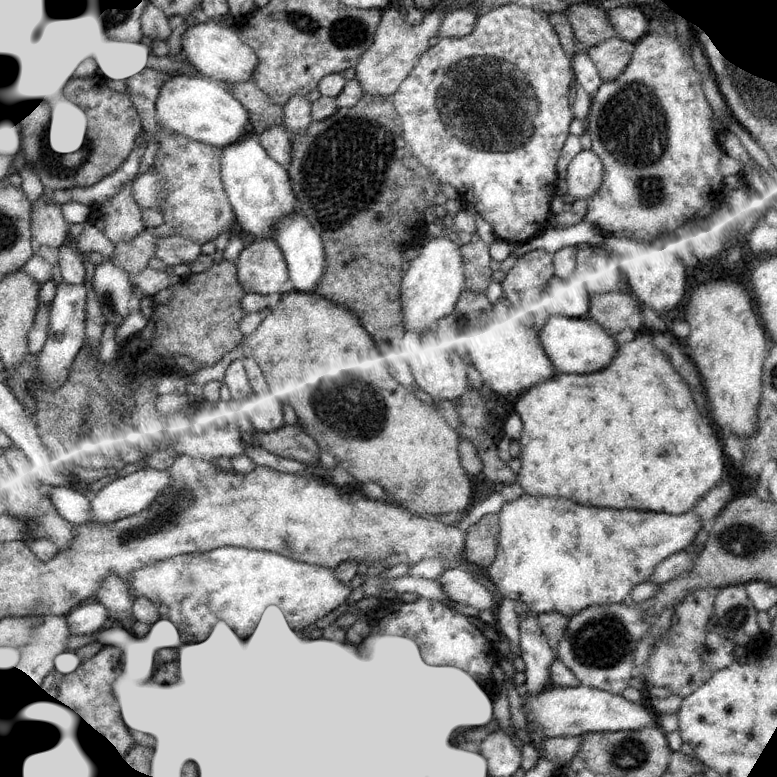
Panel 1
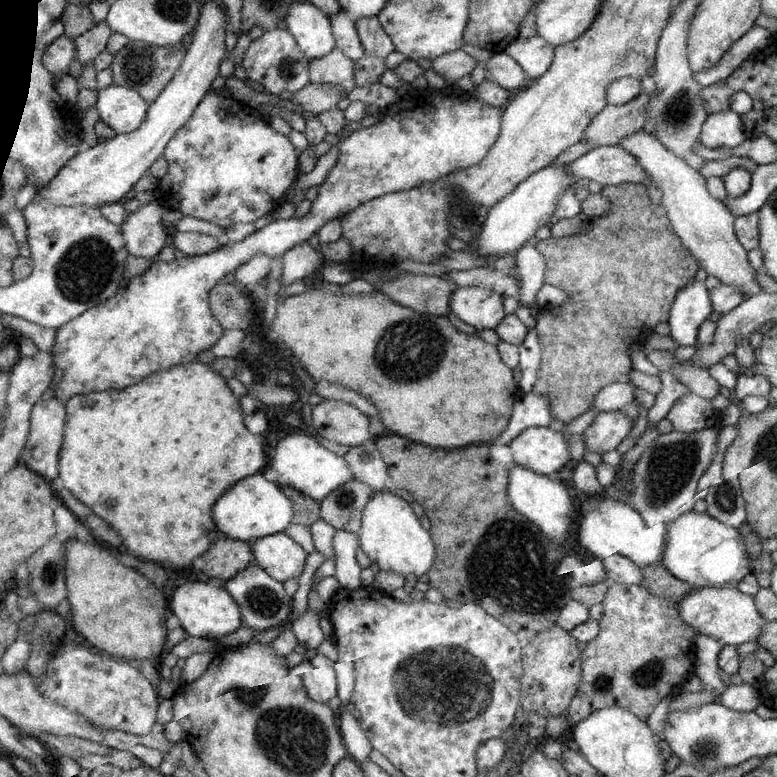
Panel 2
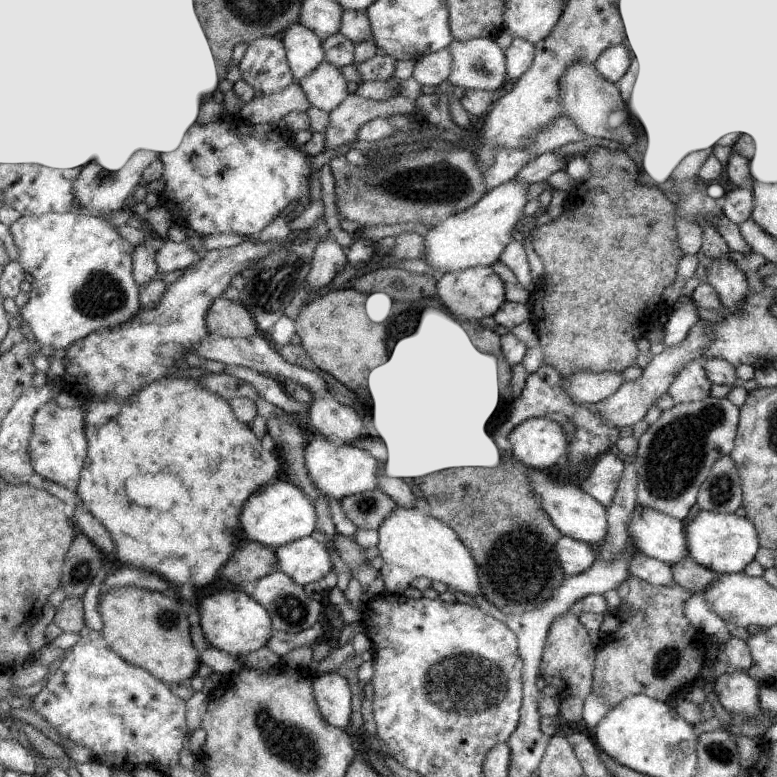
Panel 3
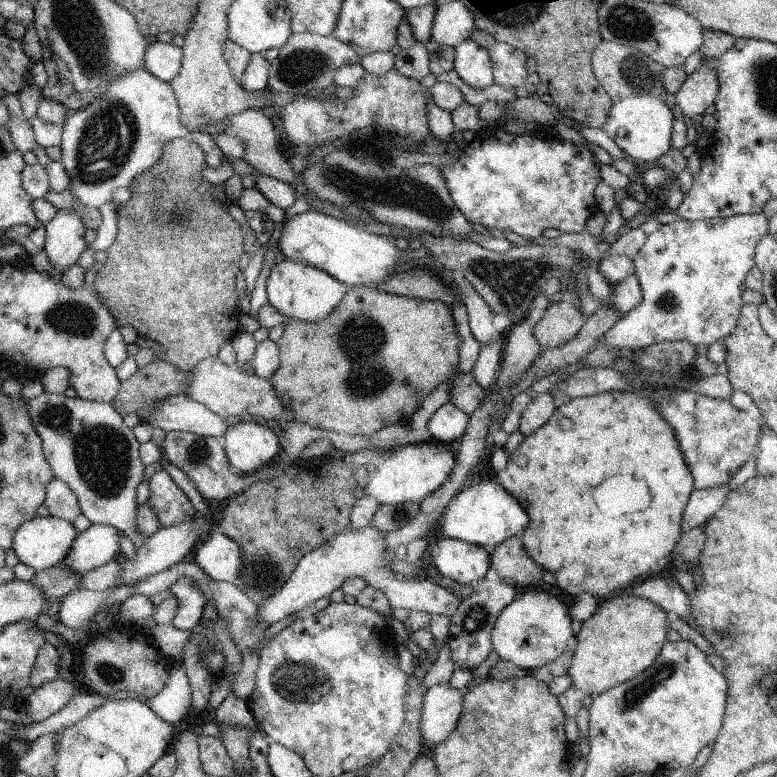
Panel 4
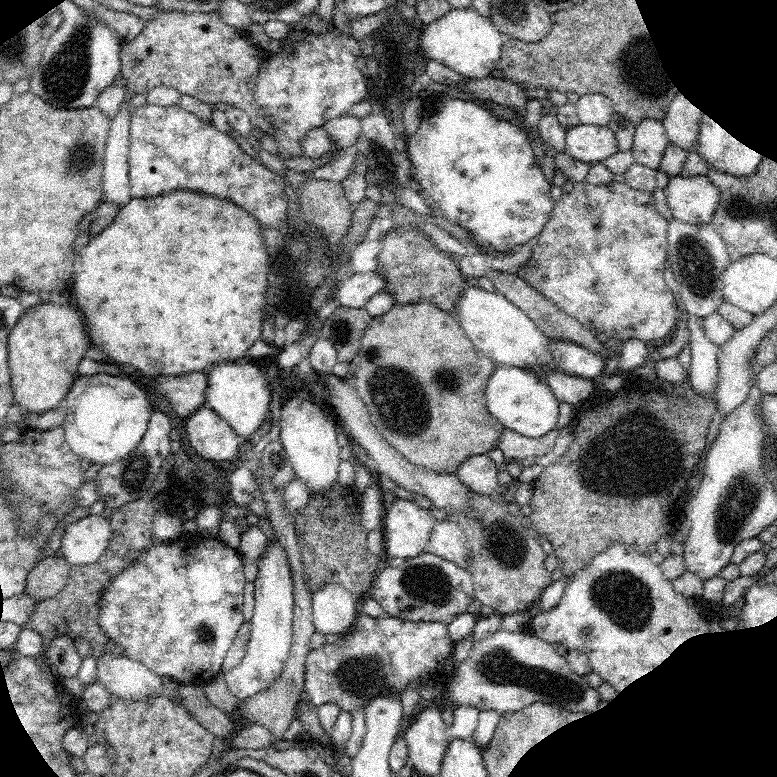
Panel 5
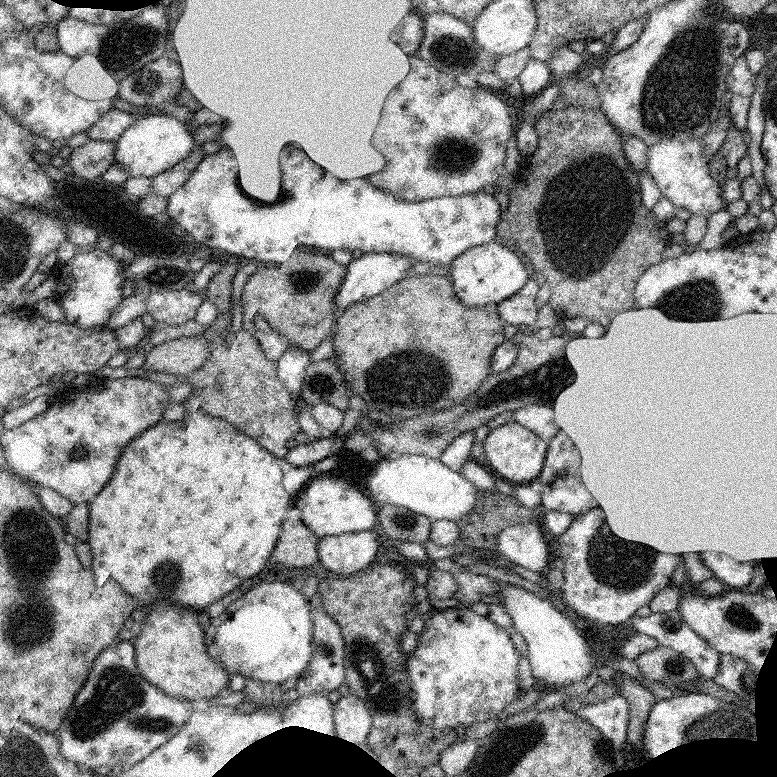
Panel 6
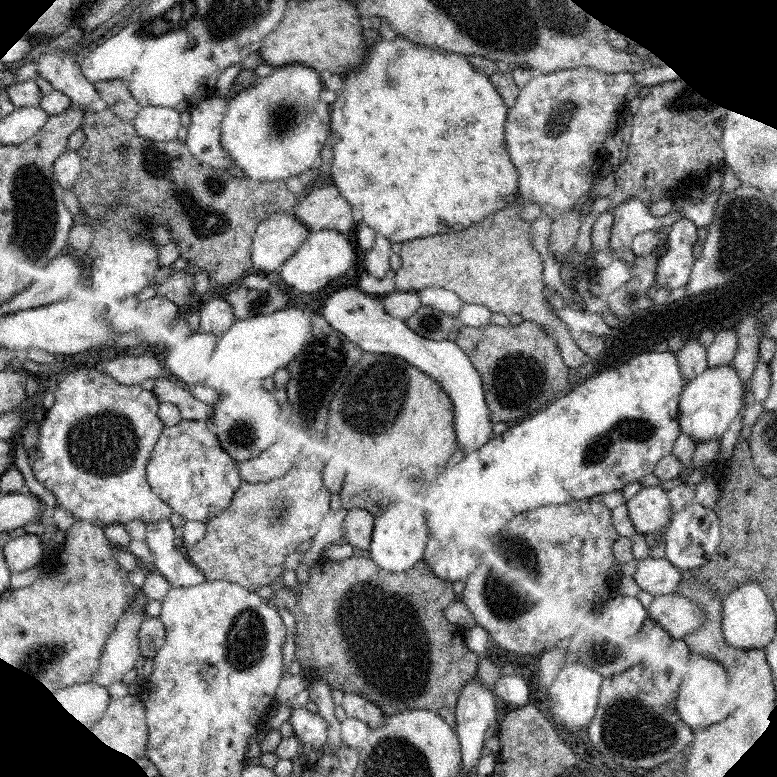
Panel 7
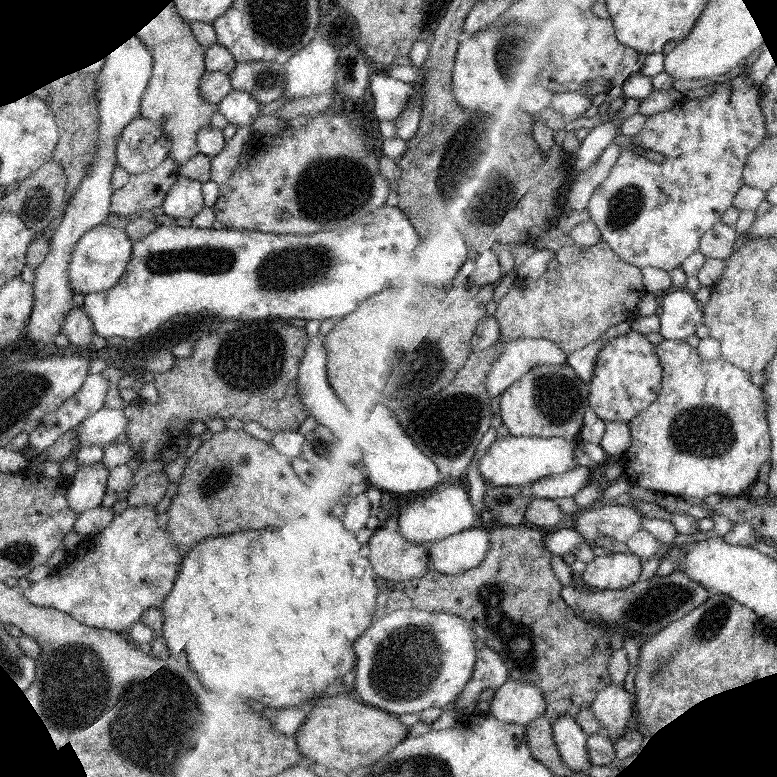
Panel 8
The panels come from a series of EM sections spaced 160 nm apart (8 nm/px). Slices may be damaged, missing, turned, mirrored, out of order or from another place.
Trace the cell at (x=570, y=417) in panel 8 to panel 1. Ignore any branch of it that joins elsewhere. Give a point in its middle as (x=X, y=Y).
(x=261, y=268)

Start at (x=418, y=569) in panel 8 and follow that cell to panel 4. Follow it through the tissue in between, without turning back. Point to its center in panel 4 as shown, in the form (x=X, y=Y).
(x=508, y=561)

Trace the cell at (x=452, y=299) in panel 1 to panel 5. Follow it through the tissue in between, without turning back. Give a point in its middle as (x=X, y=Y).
(x=271, y=624)

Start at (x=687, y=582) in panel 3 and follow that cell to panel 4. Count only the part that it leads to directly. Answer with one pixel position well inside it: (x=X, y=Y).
(x=57, y=583)

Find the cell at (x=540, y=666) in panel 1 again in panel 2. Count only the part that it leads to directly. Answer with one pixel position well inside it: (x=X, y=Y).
(x=143, y=228)

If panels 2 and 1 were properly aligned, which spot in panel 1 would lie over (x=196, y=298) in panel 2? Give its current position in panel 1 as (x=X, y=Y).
(x=514, y=555)

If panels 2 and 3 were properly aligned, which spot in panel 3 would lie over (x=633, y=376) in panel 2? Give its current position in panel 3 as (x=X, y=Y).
(x=639, y=357)

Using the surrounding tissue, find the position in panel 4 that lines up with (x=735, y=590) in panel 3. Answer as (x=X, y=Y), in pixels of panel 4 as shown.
(x=41, y=590)

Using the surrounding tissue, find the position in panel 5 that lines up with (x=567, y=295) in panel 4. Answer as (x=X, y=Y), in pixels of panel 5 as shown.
(x=364, y=188)

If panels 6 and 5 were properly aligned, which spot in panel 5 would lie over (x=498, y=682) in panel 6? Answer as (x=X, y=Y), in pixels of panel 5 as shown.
(x=198, y=647)

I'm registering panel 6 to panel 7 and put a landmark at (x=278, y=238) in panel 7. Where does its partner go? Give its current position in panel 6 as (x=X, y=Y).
(x=358, y=557)

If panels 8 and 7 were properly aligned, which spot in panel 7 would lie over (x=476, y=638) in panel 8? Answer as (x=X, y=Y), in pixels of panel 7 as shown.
(x=215, y=170)

